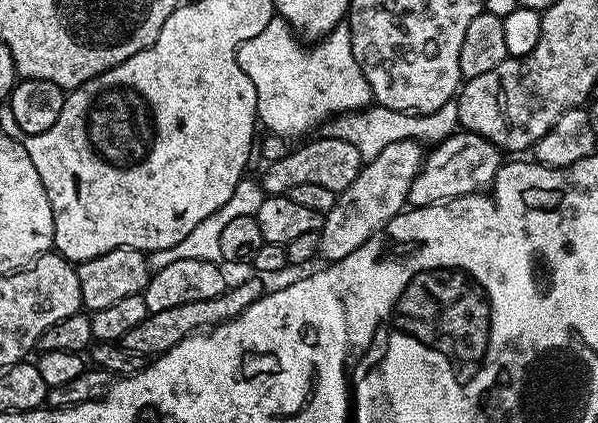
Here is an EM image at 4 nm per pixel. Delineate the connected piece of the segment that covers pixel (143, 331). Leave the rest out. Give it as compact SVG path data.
M250 275L247 281L242 281L238 286L227 287L223 293L216 295L216 299L200 299L200 303L180 303L180 307L168 307L168 311L156 311L149 314L128 335L121 339L121 346L128 351L138 352L140 356L153 359L166 353L172 347L176 347L185 337L191 337L194 333L203 332L215 325L223 325L233 317L239 317L256 299L260 299L264 292L263 278L258 275Z

